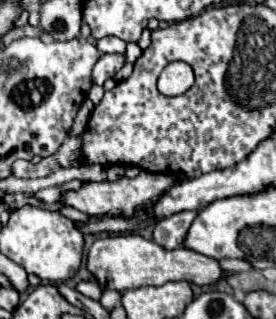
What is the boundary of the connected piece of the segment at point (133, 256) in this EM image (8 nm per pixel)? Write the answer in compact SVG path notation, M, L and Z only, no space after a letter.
M116 234L116 236L98 238L88 250L86 266L102 288L118 292L142 286L162 286L174 280L186 280L190 284L210 286L216 284L226 274L220 262L214 258L208 258L204 254L186 248L176 248L168 252L158 244L154 244L152 240L144 240L138 234Z

